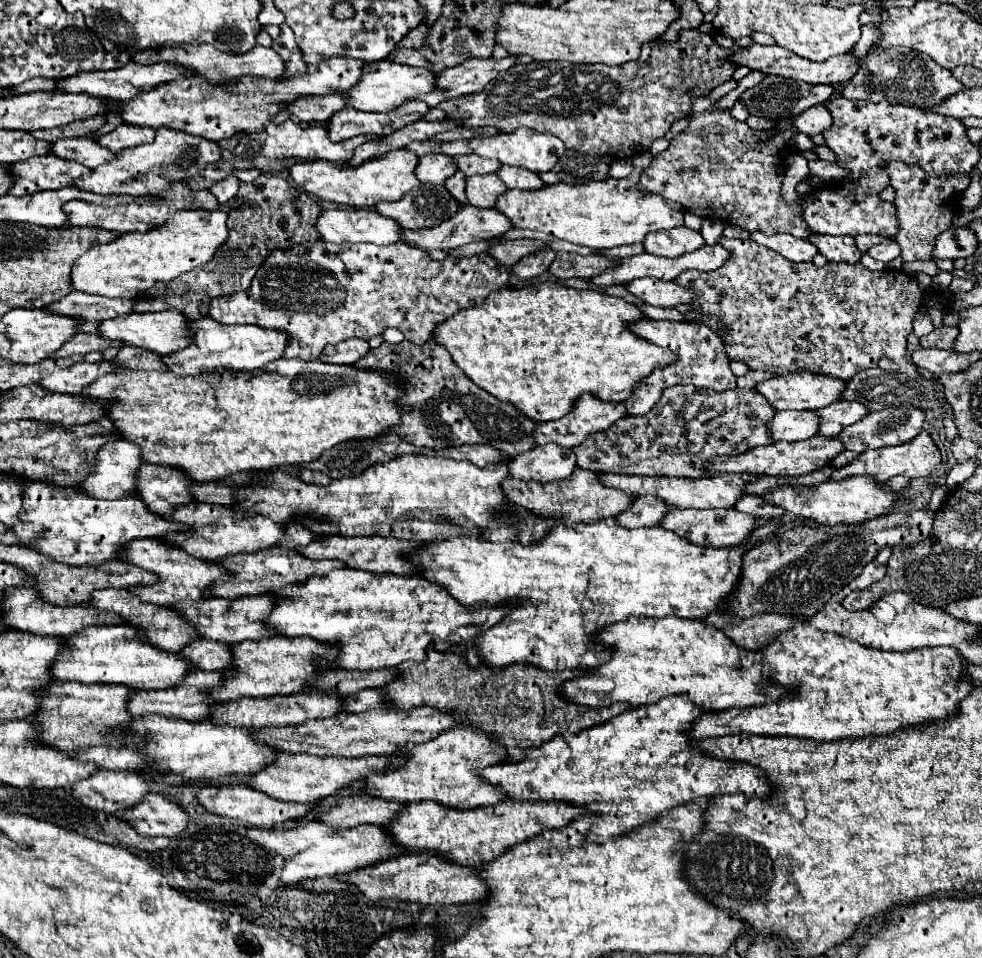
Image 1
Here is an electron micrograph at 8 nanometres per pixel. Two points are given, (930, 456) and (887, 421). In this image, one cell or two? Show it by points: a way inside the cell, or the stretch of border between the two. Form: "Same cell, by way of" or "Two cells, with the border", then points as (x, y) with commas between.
Two cells, with the border (857, 454), (882, 447), (909, 443), (914, 437), (921, 434), (923, 430)

